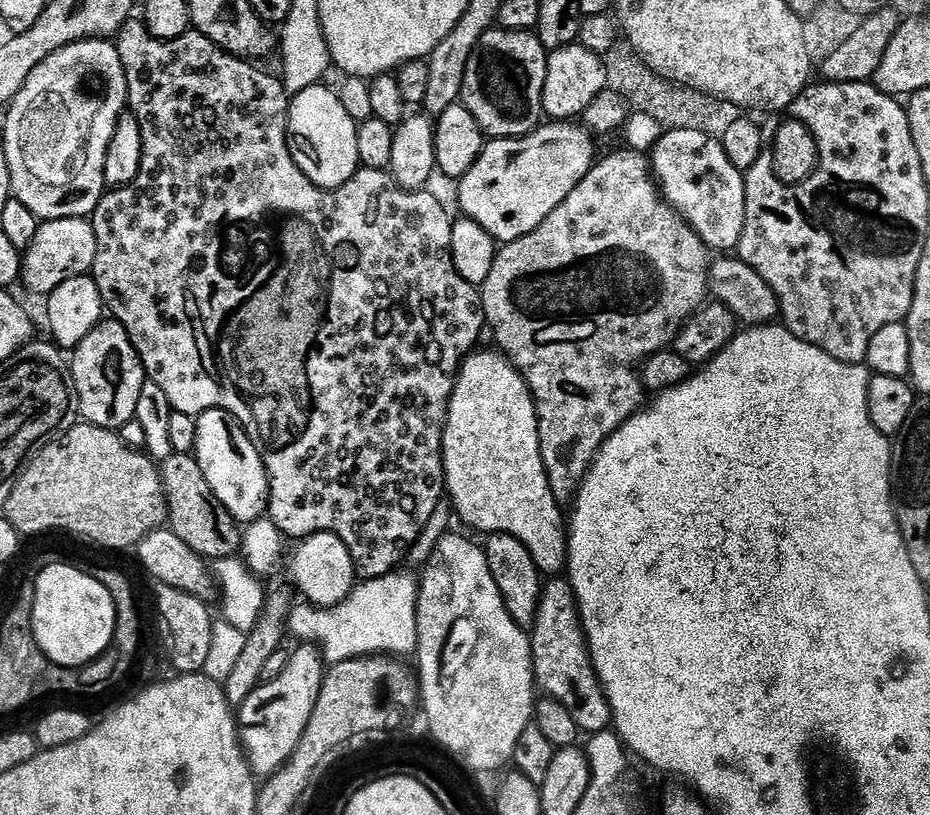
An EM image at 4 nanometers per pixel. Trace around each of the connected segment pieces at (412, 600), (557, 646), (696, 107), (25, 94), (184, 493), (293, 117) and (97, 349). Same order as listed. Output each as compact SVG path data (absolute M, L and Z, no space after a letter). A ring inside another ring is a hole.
M397 570L387 576L379 576L373 580L357 583L349 596L341 604L332 608L317 608L315 604L300 602L288 613L286 628L289 633L297 636L297 641L314 642L320 649L329 665L353 660L359 656L379 656L395 654L404 658L416 651L416 597L418 595L418 580L414 575Z
M552 578L543 585L536 622L530 629L532 641L532 670L536 674L539 691L556 700L574 718L581 733L607 732L612 724L612 711L600 685L592 656L588 653L588 640L584 637L584 624L576 607L572 585L564 578Z
M617 46L610 49L602 59L604 61L604 69L608 75L608 87L612 88L615 92L622 93L635 111L650 114L650 118L654 118L668 130L673 128L702 130L702 134L717 138L722 138L733 122L738 122L742 119L742 109L738 106L734 106L725 100L716 100L713 96L707 96L701 92L694 92L691 88L685 88L679 84L672 83L671 80L663 80L658 73L646 68L643 60L635 52L629 50L627 47L624 47L625 49L623 47Z
M111 39L74 42L46 58L29 74L21 90L4 116L4 140L6 158L10 166L10 182L15 199L33 212L37 220L61 220L62 218L91 217L93 210L104 197L104 163L110 138L118 118L125 115L128 87L124 67L118 58L118 50Z
M175 453L159 465L160 483L164 485L164 497L168 503L167 527L190 550L194 550L205 561L215 562L237 555L242 548L242 528L222 502L210 490L210 482L206 482L206 474L202 474L202 466L195 455Z
M324 82L316 83L308 89L302 90L296 96L291 97L288 106L288 149L302 174L310 178L319 188L334 189L341 188L351 176L355 176L361 167L358 158L358 127L357 121L346 114L346 109L342 107L339 95L327 88Z
M101 319L99 324L82 338L82 342L71 353L70 384L78 401L78 412L87 423L99 428L119 430L136 415L138 394L146 383L140 356L130 342L130 334L117 320Z

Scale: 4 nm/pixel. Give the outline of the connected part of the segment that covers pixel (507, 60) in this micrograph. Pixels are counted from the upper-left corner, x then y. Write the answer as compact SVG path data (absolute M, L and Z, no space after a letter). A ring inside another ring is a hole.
M491 28L480 39L470 62L466 66L466 78L460 91L464 107L474 114L478 126L492 138L526 136L539 128L544 116L544 87L546 86L546 66L548 52L540 37L532 32L510 32L506 28Z

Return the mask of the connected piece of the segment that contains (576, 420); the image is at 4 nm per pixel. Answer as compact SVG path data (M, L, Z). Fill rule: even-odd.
M623 150L612 152L605 160L597 159L592 168L570 190L570 194L549 214L541 224L530 234L512 240L497 251L494 266L490 266L490 278L479 289L480 302L484 306L484 319L487 327L492 328L496 335L495 347L512 361L513 367L520 372L528 389L532 391L532 398L536 401L536 417L538 418L538 434L540 435L540 453L548 481L556 499L561 502L571 501L579 487L588 475L592 461L595 460L600 447L614 435L631 416L641 411L645 403L646 389L641 377L636 376L624 364L639 365L645 358L653 356L655 352L663 352L675 341L676 335L687 324L691 316L696 315L705 303L704 295L709 295L708 270L710 267L710 249L702 242L702 238L692 229L679 212L662 198L654 173L650 167L650 160L645 153Z

